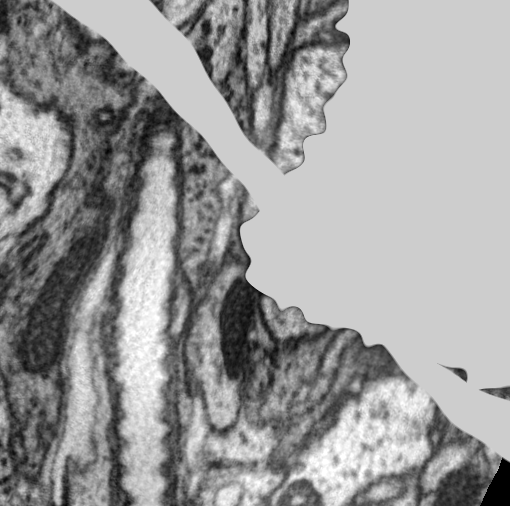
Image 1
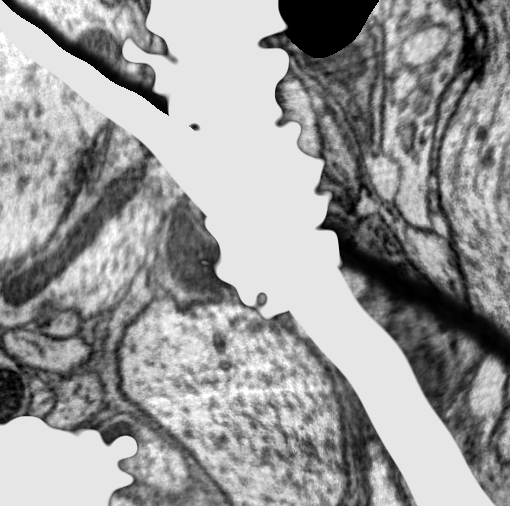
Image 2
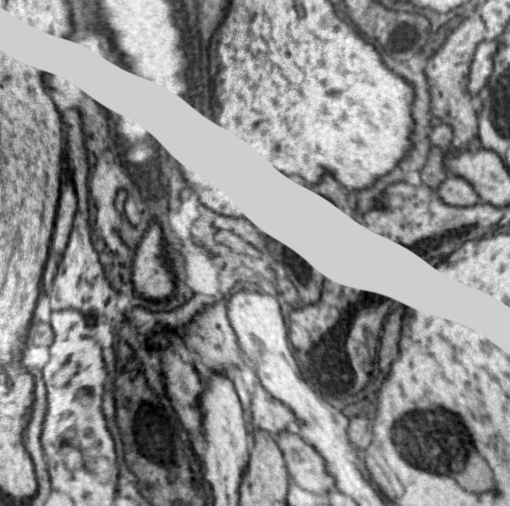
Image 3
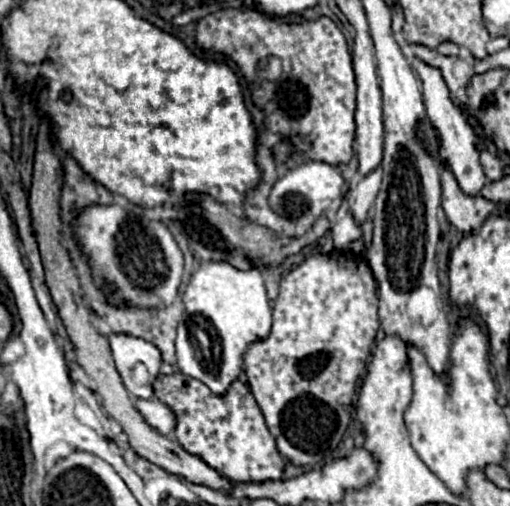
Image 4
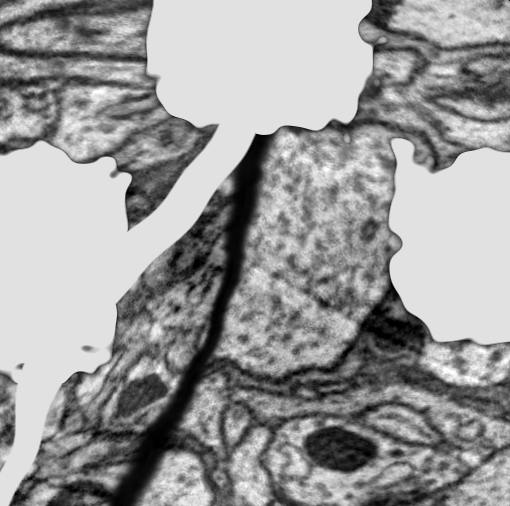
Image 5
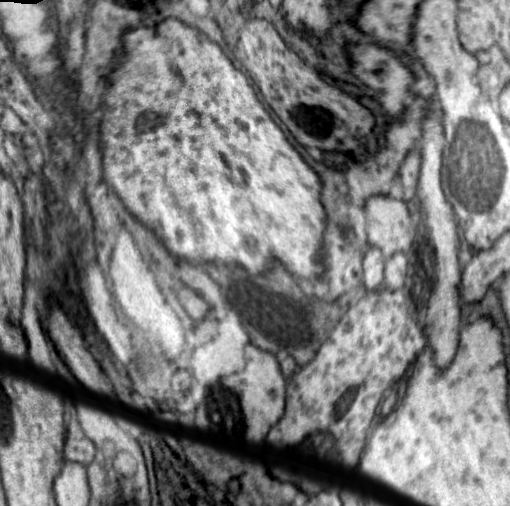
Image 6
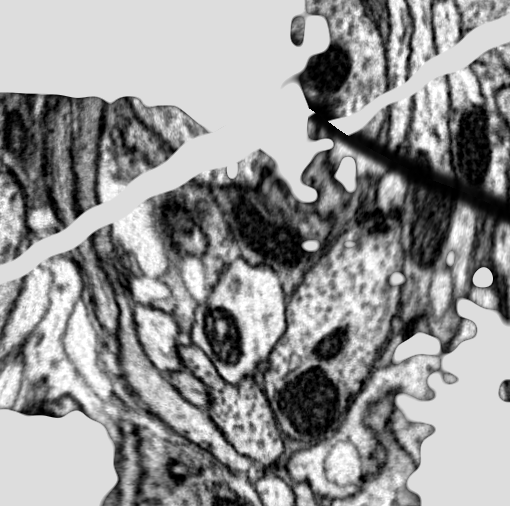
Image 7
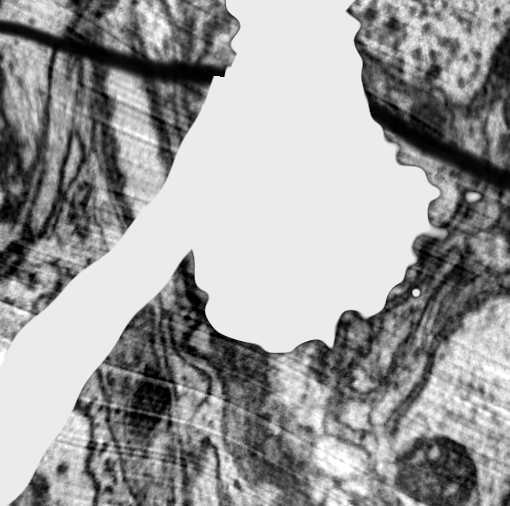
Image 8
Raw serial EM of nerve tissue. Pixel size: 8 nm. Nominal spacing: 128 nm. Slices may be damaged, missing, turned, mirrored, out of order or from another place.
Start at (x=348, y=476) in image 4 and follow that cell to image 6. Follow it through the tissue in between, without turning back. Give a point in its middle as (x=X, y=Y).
(x=439, y=450)

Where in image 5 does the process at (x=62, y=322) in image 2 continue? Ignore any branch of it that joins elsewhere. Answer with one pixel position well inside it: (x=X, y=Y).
(x=236, y=420)

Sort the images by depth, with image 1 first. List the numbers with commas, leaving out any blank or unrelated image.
1, 8, 5, 3, 2, 6, 7, 4

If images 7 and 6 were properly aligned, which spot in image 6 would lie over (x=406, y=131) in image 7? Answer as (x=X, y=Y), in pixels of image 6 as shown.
(x=408, y=160)

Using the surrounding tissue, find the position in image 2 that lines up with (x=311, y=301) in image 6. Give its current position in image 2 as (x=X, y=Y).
(x=166, y=299)

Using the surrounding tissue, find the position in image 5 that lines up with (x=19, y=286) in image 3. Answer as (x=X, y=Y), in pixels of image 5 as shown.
(x=54, y=47)

